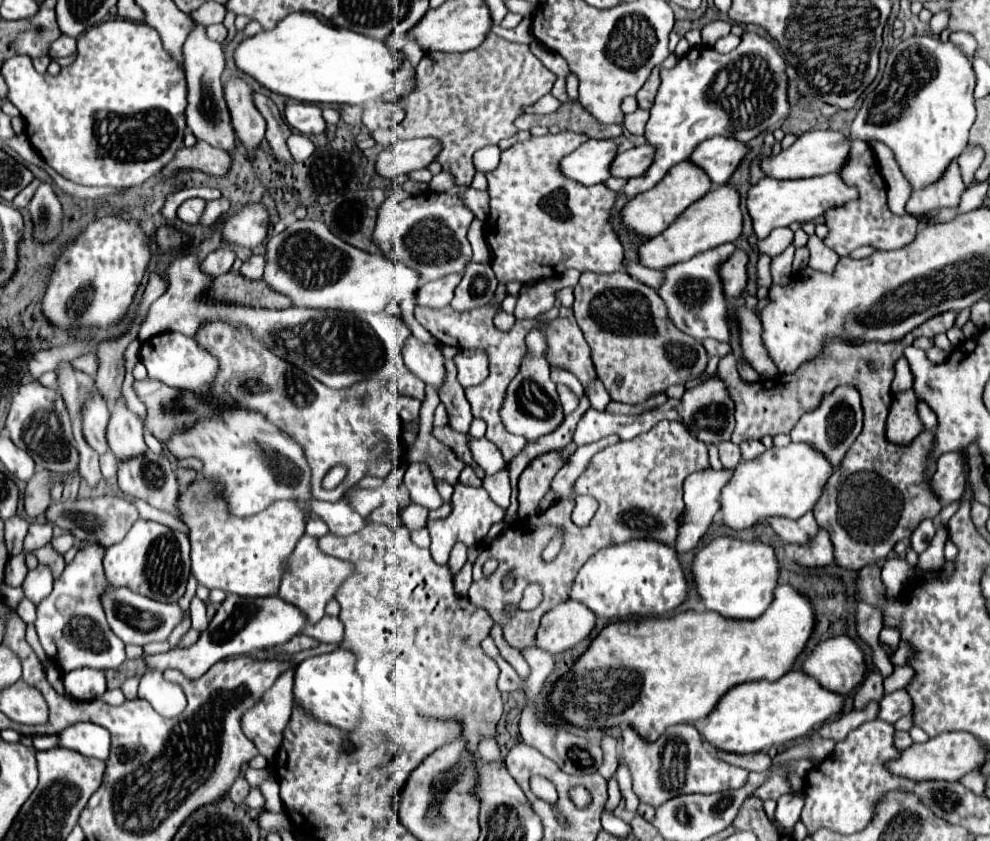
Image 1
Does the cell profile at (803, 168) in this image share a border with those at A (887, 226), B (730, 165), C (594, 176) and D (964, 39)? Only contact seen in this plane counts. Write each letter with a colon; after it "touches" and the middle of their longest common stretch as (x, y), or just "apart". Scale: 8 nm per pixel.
A: touches (848, 159)
B: apart
C: apart
D: apart

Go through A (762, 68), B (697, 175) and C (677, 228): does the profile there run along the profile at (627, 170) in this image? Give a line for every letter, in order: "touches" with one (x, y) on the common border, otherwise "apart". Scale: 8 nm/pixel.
A: touches (651, 162)
B: apart
C: apart

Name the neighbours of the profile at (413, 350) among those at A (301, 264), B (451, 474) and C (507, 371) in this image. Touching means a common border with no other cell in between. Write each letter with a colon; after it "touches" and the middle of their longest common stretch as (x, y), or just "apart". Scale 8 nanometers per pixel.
A: touches (406, 313)
B: touches (431, 385)
C: touches (425, 328)

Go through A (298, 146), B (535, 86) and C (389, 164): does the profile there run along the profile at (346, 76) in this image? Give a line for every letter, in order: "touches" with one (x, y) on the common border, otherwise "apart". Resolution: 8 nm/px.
A: apart
B: touches (415, 84)
C: apart

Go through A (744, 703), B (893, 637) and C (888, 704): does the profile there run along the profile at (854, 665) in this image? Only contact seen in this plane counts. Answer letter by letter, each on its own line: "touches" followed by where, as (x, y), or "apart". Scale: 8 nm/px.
A: touches (820, 683)
B: apart
C: apart

